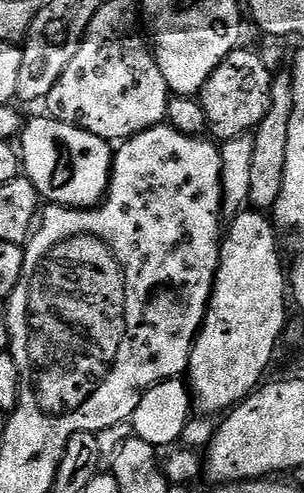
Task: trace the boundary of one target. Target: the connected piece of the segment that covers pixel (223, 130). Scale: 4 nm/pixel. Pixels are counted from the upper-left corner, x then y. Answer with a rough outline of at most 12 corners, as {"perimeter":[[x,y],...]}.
{"perimeter":[[231,51],[200,94],[209,136],[253,134],[268,115],[272,72]]}

